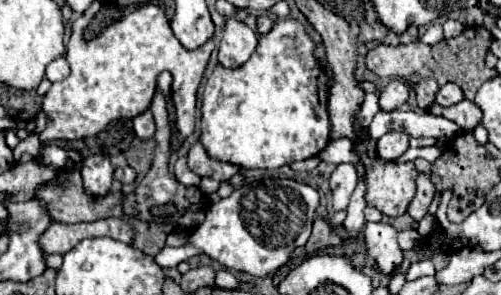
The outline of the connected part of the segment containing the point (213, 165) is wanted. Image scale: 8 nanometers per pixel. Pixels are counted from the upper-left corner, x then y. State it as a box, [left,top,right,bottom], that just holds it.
[187,140,241,182]

